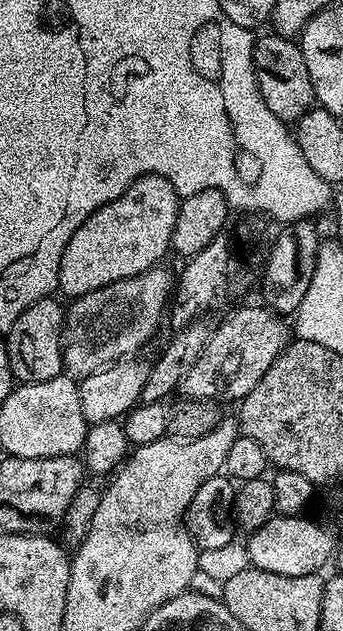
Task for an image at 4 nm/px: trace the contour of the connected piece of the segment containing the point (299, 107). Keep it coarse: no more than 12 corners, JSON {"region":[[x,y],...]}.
{"region":[[296,39],[252,45],[266,109],[295,125],[316,103]]}

